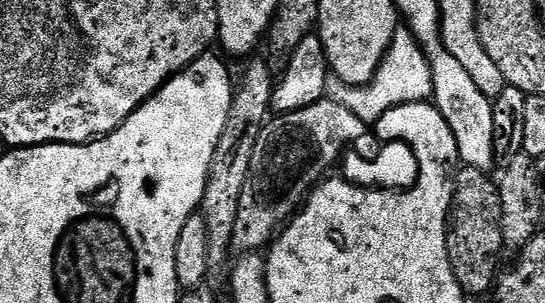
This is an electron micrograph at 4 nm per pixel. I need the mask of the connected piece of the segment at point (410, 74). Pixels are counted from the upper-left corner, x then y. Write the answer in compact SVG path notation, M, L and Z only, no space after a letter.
M406 28L396 29L395 37L391 39L382 62L375 69L371 81L363 86L353 86L344 89L341 105L353 116L357 116L365 124L373 124L385 112L410 102L427 102L431 93L431 67L427 59L417 47L417 40L412 37L411 31Z

